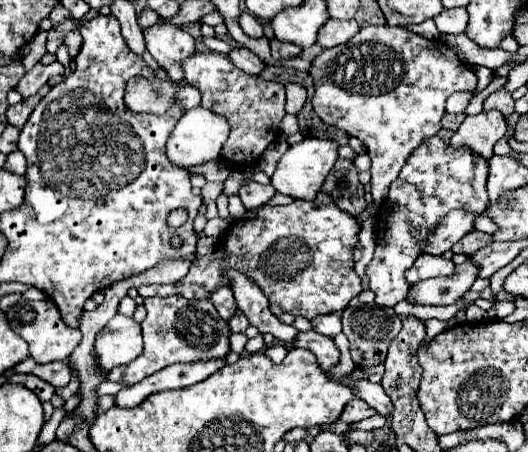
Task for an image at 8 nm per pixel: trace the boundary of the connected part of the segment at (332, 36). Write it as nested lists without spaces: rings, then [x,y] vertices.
[[[329,19],[325,23],[325,27],[321,27],[319,35],[317,35],[317,43],[323,49],[347,43],[355,33],[359,31],[359,25],[355,23],[355,19],[351,21],[337,21],[337,19]]]

